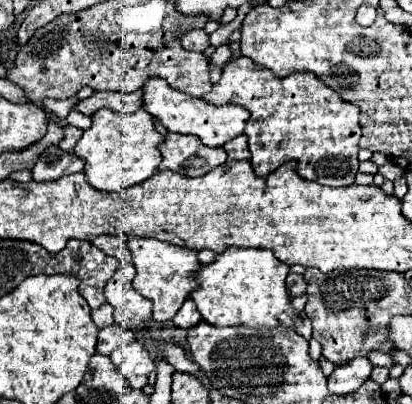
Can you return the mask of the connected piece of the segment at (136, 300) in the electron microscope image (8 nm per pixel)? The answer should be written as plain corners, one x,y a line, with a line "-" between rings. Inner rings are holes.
119,263
115,275
105,285
105,299
115,309
115,321
127,329
145,329
151,319
151,301
141,297
133,287
131,279
135,269
131,263

